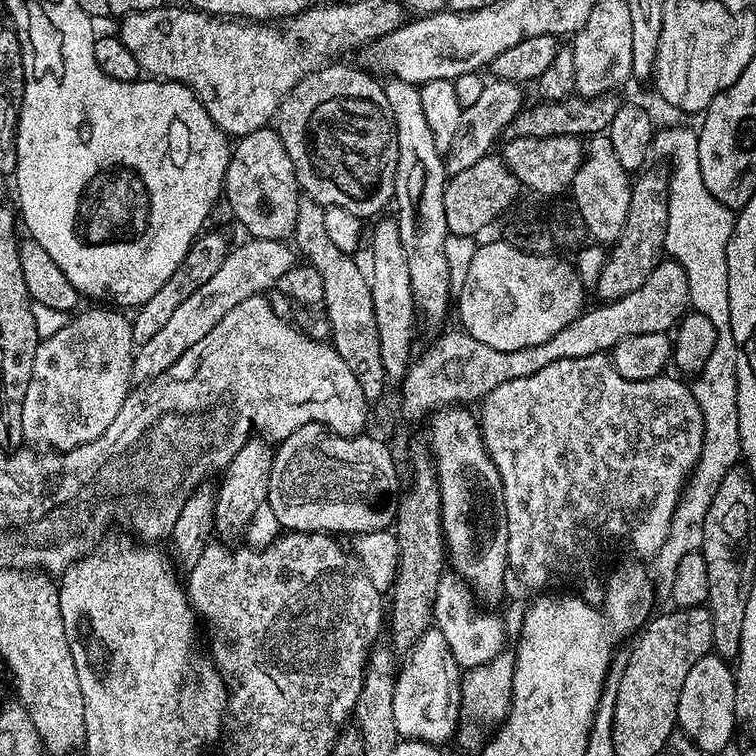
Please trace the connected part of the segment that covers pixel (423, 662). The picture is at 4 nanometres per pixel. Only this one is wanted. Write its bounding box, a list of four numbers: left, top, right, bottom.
[394,627,462,746]

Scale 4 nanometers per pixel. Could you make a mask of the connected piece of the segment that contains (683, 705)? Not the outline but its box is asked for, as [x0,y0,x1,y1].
[676,654,738,754]

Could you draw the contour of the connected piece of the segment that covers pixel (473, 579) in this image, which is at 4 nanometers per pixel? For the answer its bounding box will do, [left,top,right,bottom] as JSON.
[426,406,509,601]

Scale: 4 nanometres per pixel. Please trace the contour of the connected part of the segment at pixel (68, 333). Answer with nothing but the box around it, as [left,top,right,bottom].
[22,306,134,453]

